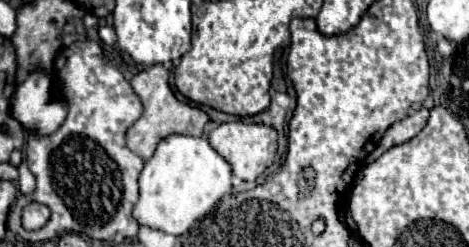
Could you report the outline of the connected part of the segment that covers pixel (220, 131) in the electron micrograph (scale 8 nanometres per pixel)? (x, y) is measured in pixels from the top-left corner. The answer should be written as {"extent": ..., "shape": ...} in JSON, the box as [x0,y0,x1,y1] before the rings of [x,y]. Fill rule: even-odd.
{"extent":[209,122,277,182],"shape":[[[227,122],[215,128],[209,134],[209,144],[231,164],[233,174],[245,182],[255,182],[267,166],[273,162],[277,152],[277,132],[265,124],[243,124],[243,122]]]}

